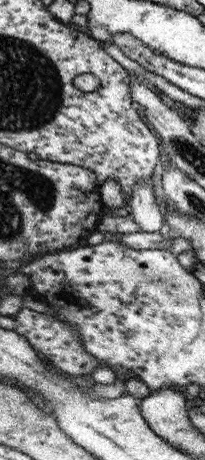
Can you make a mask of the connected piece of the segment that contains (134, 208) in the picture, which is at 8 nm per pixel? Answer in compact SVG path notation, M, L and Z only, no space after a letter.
M137 181L127 206L131 218L139 225L141 232L155 233L163 227L161 211L157 206L152 185L147 181Z

